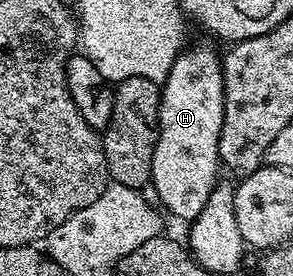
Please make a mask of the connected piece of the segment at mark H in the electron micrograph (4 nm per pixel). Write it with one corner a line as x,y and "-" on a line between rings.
208,45
185,48
161,86
159,123
151,157
151,186
163,205
190,223
202,213
220,172
218,139
224,114
224,72
221,56

